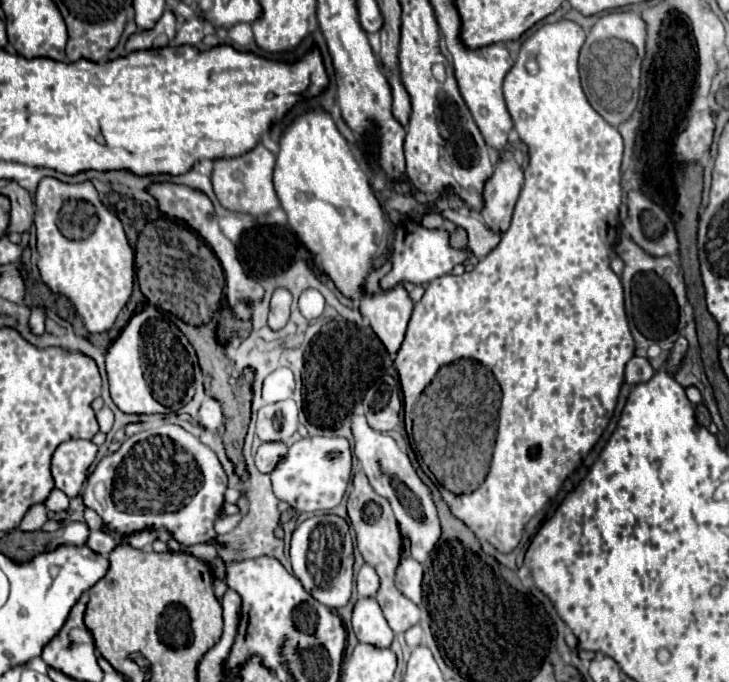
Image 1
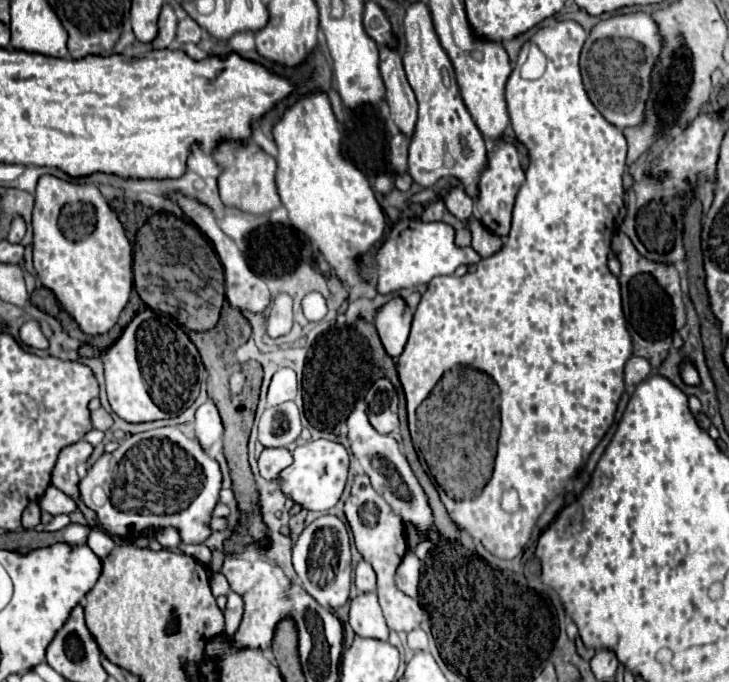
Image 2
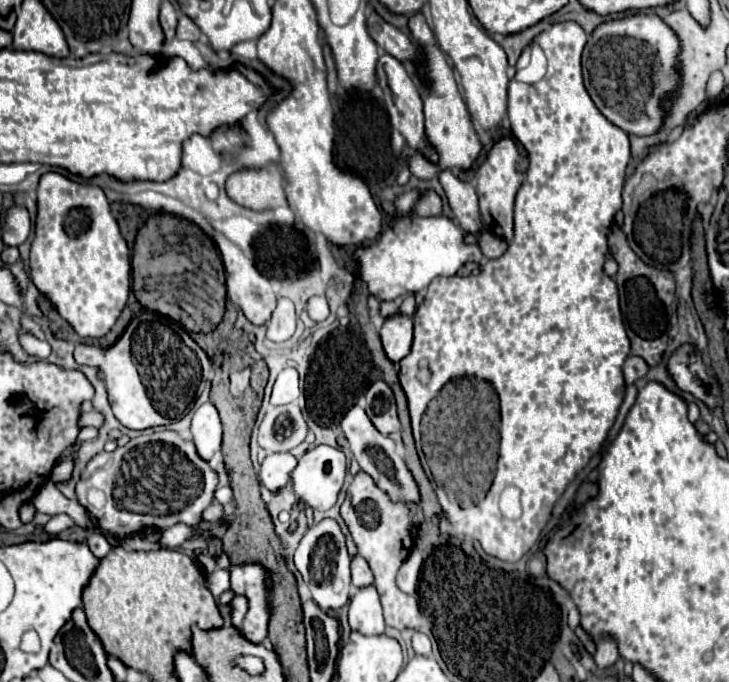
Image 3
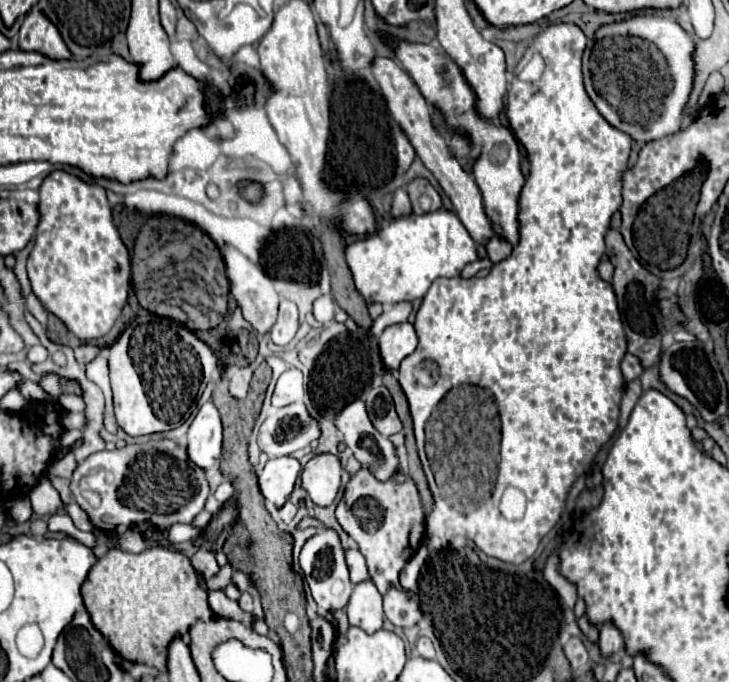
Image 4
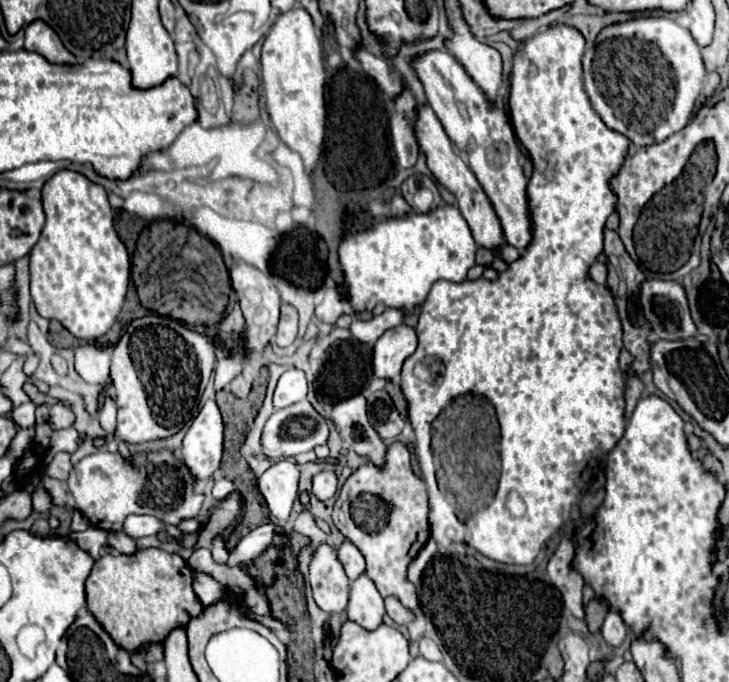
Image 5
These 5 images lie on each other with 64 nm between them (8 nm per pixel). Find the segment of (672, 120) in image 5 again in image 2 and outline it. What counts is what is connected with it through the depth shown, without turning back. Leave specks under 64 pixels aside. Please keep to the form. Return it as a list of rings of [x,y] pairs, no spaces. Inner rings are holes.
[[[632,12],[632,14],[622,14],[622,16],[612,16],[606,20],[600,20],[580,56],[580,68],[582,68],[582,78],[584,78],[584,88],[596,106],[596,110],[614,126],[618,128],[630,128],[630,126],[640,126],[646,116],[646,96],[652,90],[652,68],[660,62],[660,52],[664,48],[664,38],[660,36],[660,28],[656,28],[656,22],[652,20],[650,14],[646,12]]]

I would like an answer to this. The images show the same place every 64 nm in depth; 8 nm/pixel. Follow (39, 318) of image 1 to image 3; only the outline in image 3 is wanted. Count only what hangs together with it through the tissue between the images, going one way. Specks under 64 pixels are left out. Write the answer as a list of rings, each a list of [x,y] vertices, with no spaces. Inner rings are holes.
[[[20,336],[22,348],[36,360],[46,360],[51,353],[51,347],[45,341],[36,340],[32,336]]]

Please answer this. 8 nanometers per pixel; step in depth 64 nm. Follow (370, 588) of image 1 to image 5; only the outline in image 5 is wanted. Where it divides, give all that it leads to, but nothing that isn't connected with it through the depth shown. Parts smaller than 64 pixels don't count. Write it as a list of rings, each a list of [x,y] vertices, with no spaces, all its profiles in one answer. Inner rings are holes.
[[[344,540],[340,546],[338,546],[338,560],[342,562],[342,566],[344,566],[344,572],[346,572],[346,576],[350,578],[350,580],[356,580],[362,572],[364,572],[364,556],[362,556],[362,552],[352,544],[352,542],[348,542],[348,540]]]

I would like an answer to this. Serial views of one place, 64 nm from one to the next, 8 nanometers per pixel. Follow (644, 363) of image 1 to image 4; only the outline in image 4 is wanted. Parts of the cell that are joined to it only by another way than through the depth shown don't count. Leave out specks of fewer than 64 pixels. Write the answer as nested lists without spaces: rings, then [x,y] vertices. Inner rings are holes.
[[[626,354],[626,356],[624,356],[624,360],[622,360],[622,374],[624,374],[626,380],[638,378],[638,376],[642,374],[642,370],[644,370],[644,368],[640,366],[640,362],[638,362],[636,356],[632,356],[632,354]]]

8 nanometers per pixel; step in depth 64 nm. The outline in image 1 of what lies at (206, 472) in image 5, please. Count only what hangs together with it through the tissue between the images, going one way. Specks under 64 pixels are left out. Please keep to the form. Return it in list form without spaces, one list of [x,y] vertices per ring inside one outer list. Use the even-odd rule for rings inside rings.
[[[206,398],[204,404],[200,406],[200,426],[212,434],[218,434],[218,430],[222,428],[224,416],[222,416],[222,408],[214,398]]]

